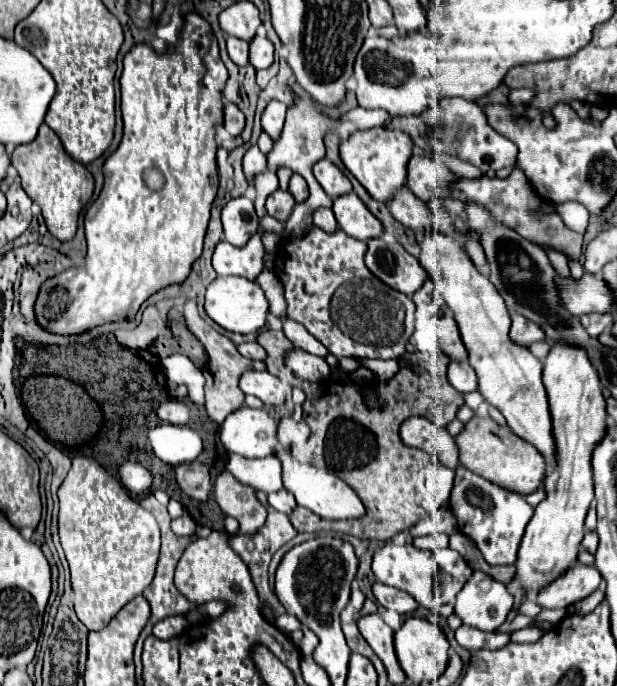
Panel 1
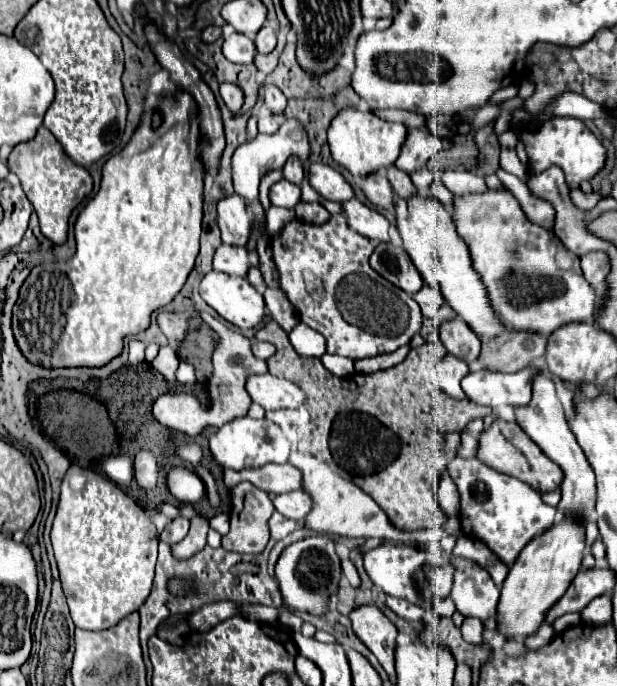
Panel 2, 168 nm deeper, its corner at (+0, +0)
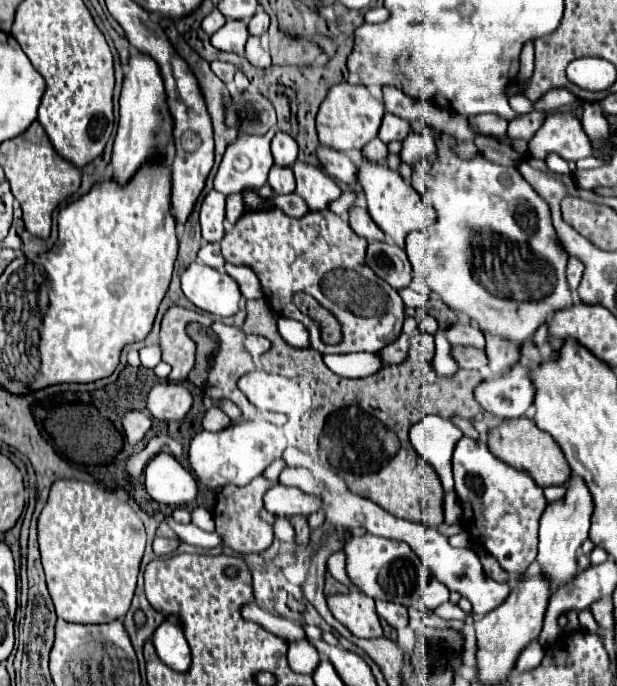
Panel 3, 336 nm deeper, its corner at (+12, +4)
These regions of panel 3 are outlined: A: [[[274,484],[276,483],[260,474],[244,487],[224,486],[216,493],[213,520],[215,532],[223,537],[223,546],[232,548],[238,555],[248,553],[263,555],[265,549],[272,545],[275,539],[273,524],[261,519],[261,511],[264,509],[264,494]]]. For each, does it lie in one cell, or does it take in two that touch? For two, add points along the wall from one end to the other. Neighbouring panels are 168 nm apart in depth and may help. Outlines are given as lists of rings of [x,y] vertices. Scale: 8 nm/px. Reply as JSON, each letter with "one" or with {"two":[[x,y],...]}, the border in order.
{"A":"one"}

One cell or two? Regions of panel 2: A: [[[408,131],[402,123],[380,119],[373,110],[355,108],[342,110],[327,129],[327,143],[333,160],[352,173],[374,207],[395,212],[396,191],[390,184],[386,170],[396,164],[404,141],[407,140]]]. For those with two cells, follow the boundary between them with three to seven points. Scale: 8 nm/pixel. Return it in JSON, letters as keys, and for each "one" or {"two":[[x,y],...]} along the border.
{"A":{"two":[[385,171],[376,171],[356,179]]}}

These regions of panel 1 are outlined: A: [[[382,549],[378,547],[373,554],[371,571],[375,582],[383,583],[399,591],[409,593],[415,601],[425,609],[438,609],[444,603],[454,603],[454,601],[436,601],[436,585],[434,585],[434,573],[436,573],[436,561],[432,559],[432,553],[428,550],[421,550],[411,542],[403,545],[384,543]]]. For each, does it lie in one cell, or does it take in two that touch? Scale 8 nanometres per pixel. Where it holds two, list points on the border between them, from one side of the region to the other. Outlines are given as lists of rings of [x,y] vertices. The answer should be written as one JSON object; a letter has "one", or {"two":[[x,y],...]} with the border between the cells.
{"A":"one"}

